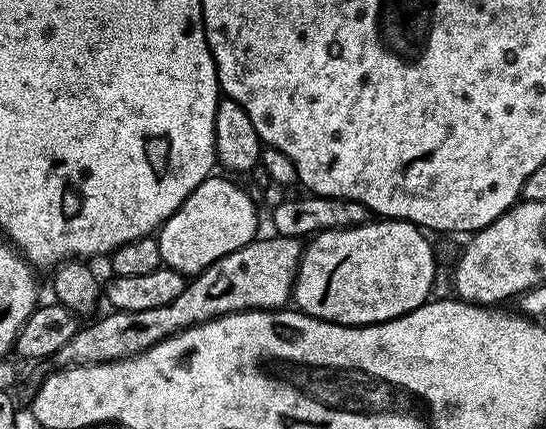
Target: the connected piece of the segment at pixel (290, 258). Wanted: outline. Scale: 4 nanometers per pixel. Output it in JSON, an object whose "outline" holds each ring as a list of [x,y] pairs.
{"outline":[[[271,236],[252,240],[240,247],[240,251],[232,251],[222,261],[212,263],[202,273],[187,280],[184,291],[180,291],[172,303],[164,303],[164,307],[152,307],[148,311],[115,309],[107,312],[107,317],[92,322],[87,329],[86,326],[79,327],[76,335],[54,353],[53,364],[69,367],[123,361],[148,351],[148,347],[180,331],[217,317],[247,313],[249,309],[281,310],[285,306],[282,304],[289,302],[294,292],[294,276],[298,273],[304,245],[297,237]]]}

